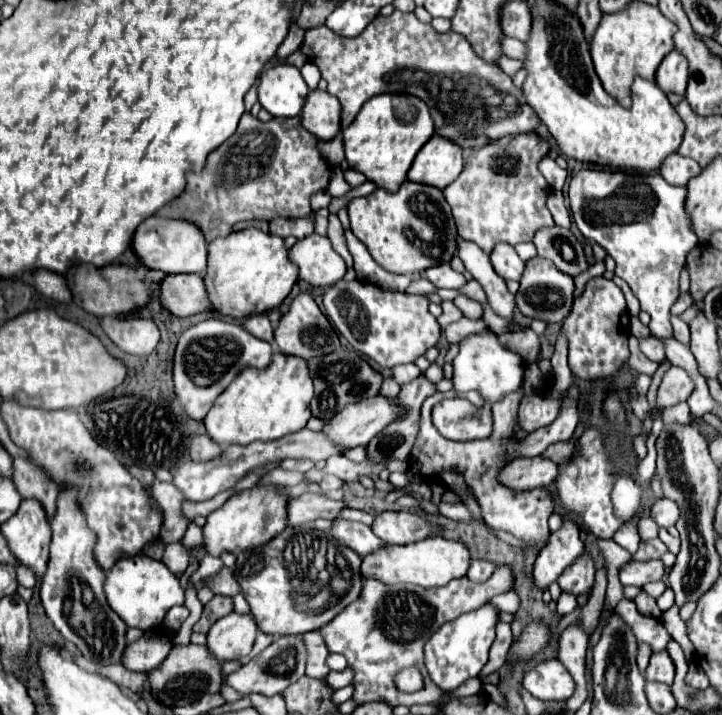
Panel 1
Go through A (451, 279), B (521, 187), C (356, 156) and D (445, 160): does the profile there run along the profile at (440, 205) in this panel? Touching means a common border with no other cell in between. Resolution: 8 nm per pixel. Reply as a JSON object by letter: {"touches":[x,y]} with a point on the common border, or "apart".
{"A":{"touches":[435,265]},"B":{"touches":[452,213]},"C":{"touches":[392,191]},"D":{"touches":[424,183]}}

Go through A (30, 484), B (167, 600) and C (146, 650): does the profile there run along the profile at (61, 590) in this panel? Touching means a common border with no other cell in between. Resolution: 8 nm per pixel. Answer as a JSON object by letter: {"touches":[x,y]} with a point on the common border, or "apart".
{"A":{"touches":[56,508]},"B":{"touches":[109,604]},"C":{"touches":[122,653]}}

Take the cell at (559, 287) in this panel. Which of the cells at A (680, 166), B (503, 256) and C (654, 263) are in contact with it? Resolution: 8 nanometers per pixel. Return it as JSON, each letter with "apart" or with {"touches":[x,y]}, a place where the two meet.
{"A":"apart","B":{"touches":[523,271]},"C":"apart"}

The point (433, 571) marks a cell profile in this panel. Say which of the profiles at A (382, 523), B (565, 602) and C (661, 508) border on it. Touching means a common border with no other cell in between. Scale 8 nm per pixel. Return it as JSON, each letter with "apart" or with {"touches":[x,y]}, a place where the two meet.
{"A":{"touches":[415,541]},"B":"apart","C":"apart"}

